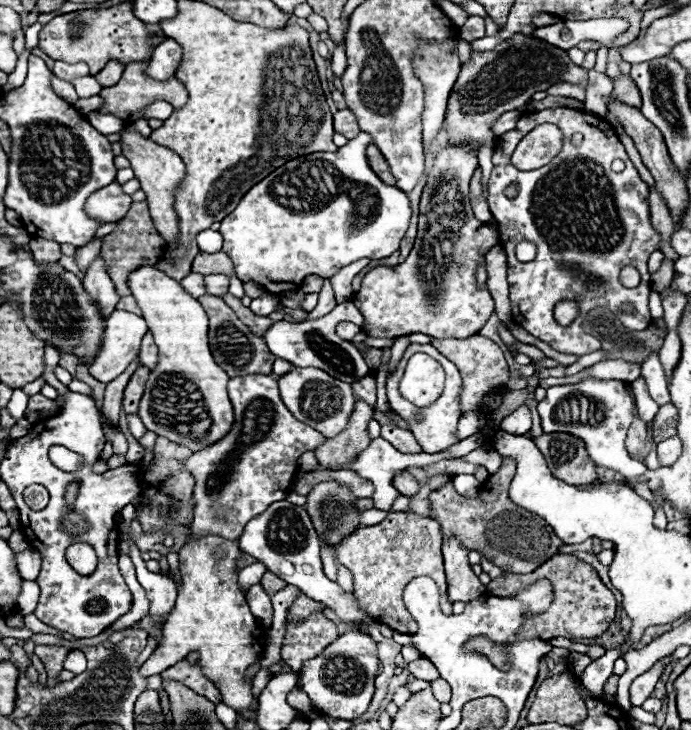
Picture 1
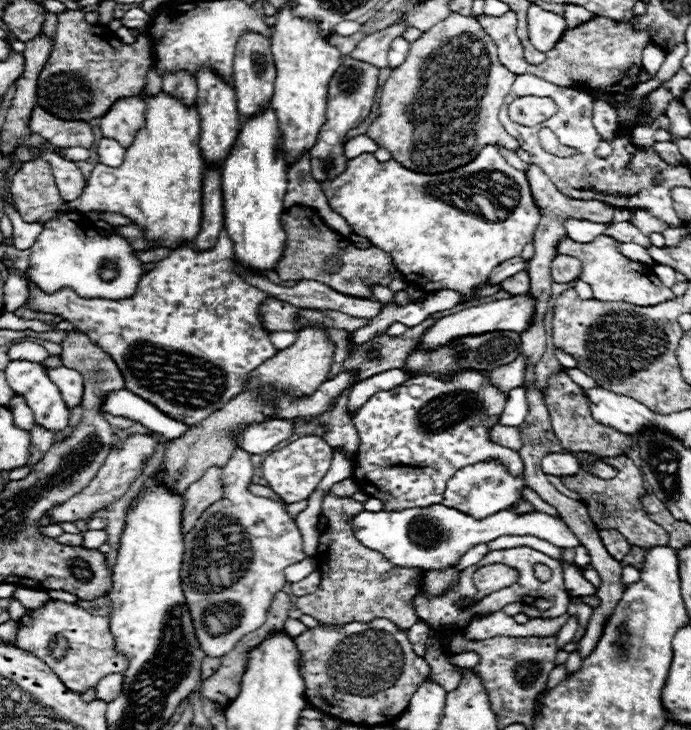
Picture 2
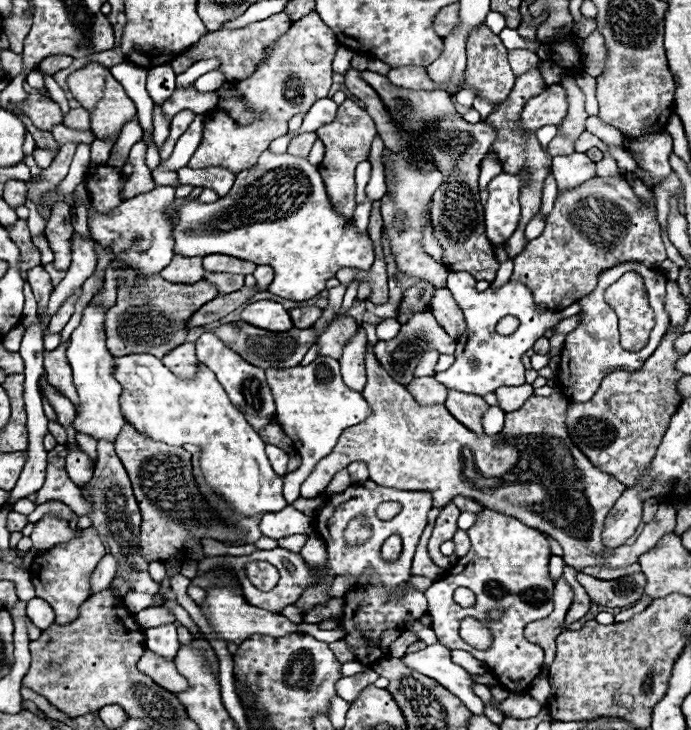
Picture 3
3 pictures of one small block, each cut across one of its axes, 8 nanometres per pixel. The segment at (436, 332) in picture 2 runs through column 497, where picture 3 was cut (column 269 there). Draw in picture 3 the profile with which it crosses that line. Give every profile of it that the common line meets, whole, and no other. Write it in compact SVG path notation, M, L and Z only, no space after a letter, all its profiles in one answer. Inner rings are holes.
M258 300L248 304L242 310L240 318L256 328L272 330L272 332L288 332L290 328L294 328L288 310L284 310L282 304L270 300Z

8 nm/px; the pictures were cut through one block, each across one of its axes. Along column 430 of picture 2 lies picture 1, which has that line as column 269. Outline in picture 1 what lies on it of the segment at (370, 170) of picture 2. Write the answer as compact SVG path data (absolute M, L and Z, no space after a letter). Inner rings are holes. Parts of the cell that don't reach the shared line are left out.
M361 131L356 138L349 140L336 152L314 152L310 156L300 156L286 162L270 176L266 176L262 182L258 182L254 188L250 188L250 192L246 192L246 196L240 200L236 210L230 212L220 226L220 234L224 236L222 250L232 258L234 270L242 282L254 280L262 284L268 292L280 294L280 292L296 290L302 284L302 280L310 274L332 278L340 268L360 258L378 260L398 250L400 240L408 230L408 222L412 214L410 202L402 190L384 184L370 170L366 160L366 148L371 143L372 137ZM278 198L298 200L300 208L296 208L296 212L302 214L292 214L288 208L282 208L282 204L276 202Z

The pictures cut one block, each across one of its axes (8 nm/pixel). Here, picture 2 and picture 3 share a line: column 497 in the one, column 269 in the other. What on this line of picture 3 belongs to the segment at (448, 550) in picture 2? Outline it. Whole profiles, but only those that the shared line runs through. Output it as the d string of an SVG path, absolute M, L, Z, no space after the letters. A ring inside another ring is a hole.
M286 506L282 512L264 514L260 522L262 536L280 540L292 534L312 534L314 532L314 518L302 514L294 506Z

